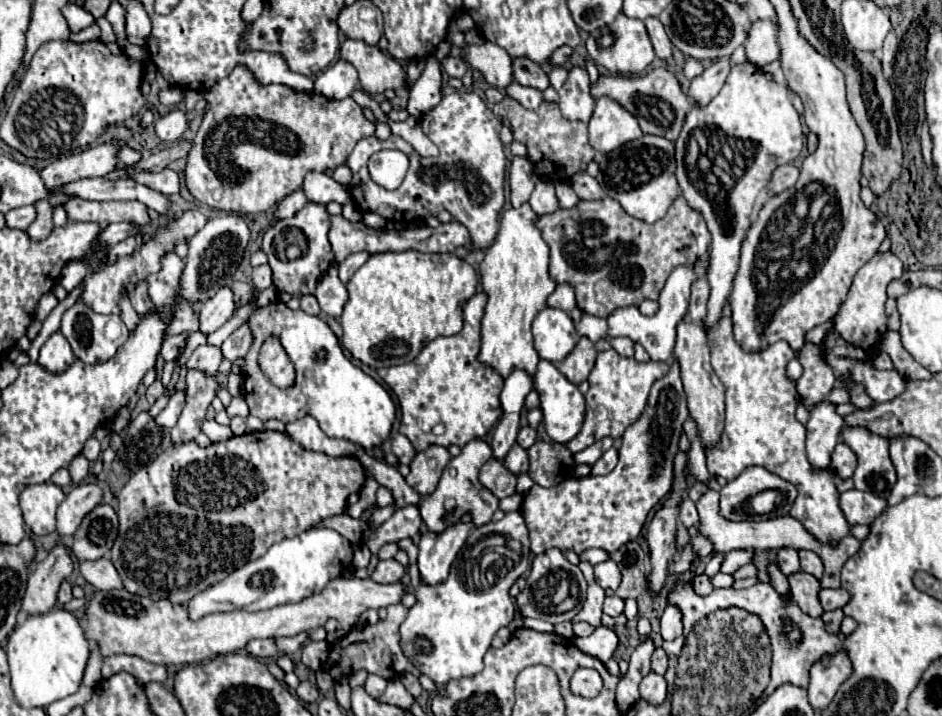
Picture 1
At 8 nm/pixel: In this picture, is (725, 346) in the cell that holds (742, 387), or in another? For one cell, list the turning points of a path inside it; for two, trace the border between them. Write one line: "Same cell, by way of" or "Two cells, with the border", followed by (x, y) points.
Same cell, by way of (739, 365)

